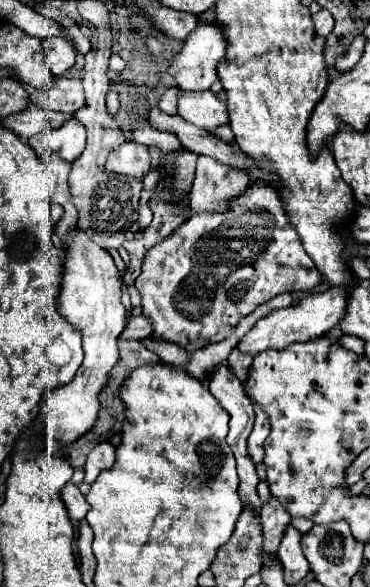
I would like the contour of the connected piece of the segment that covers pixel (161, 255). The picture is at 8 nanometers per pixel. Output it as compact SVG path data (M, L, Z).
M249 186L233 210L225 214L195 214L165 238L165 242L153 246L145 254L143 270L135 282L143 298L143 316L149 318L155 328L153 338L173 342L185 350L199 350L227 338L241 318L249 316L269 298L281 292L311 292L317 288L323 276L317 266L313 266L299 236L273 236L275 230L287 226L287 212L279 194L269 190L269 186Z

